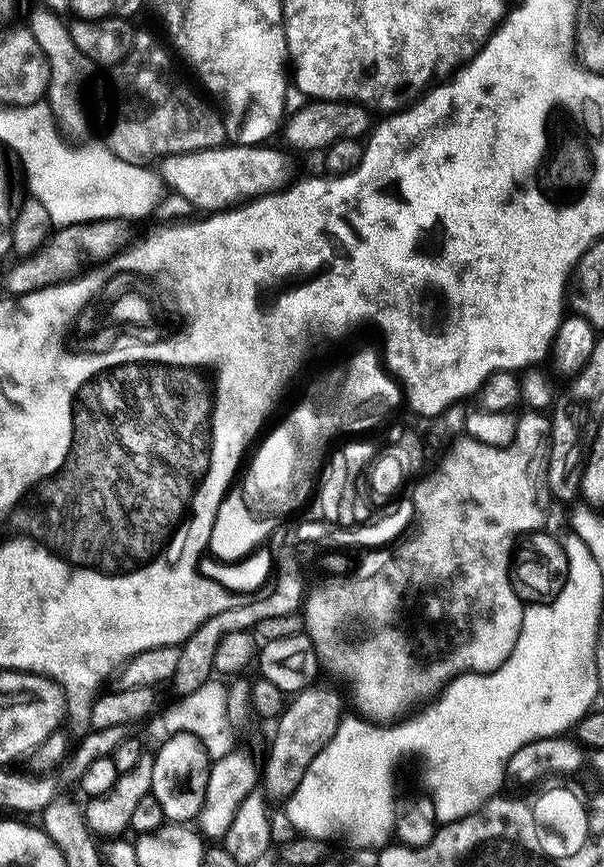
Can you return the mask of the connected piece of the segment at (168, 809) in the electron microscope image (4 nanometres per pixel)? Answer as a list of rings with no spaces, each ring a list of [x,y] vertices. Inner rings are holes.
[[[172,736],[155,749],[154,778],[151,796],[158,798],[164,811],[164,819],[177,824],[188,824],[200,815],[200,807],[208,789],[208,770],[210,757],[194,736]]]

